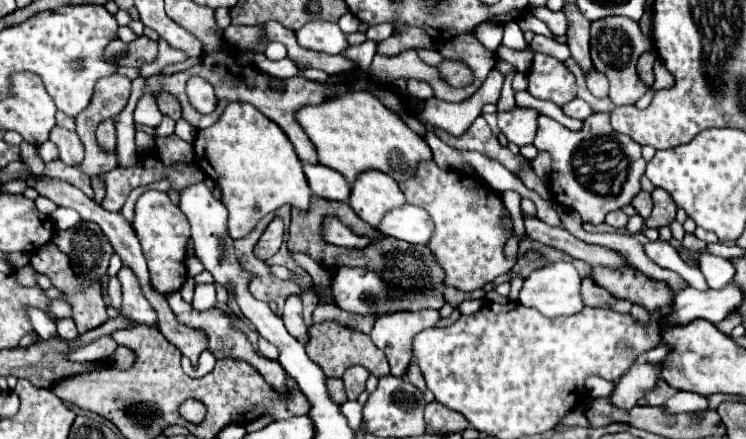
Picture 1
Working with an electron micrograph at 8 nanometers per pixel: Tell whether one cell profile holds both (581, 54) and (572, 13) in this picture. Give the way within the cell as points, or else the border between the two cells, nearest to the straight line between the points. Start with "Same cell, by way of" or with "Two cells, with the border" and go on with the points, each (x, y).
Same cell, by way of (584, 51)

